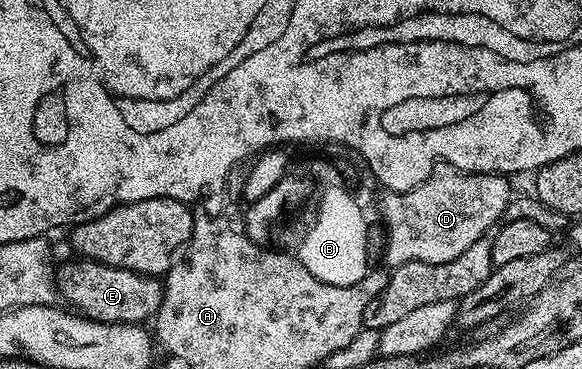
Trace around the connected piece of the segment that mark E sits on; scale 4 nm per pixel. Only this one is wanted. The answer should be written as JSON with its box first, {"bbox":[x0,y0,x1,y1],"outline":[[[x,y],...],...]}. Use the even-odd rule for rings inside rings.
{"bbox":[54,260,163,322],"outline":[[[75,260],[54,271],[54,284],[58,297],[68,307],[95,322],[138,322],[154,319],[163,303],[163,283],[150,274],[138,274],[125,268],[106,266],[104,262]]]}

